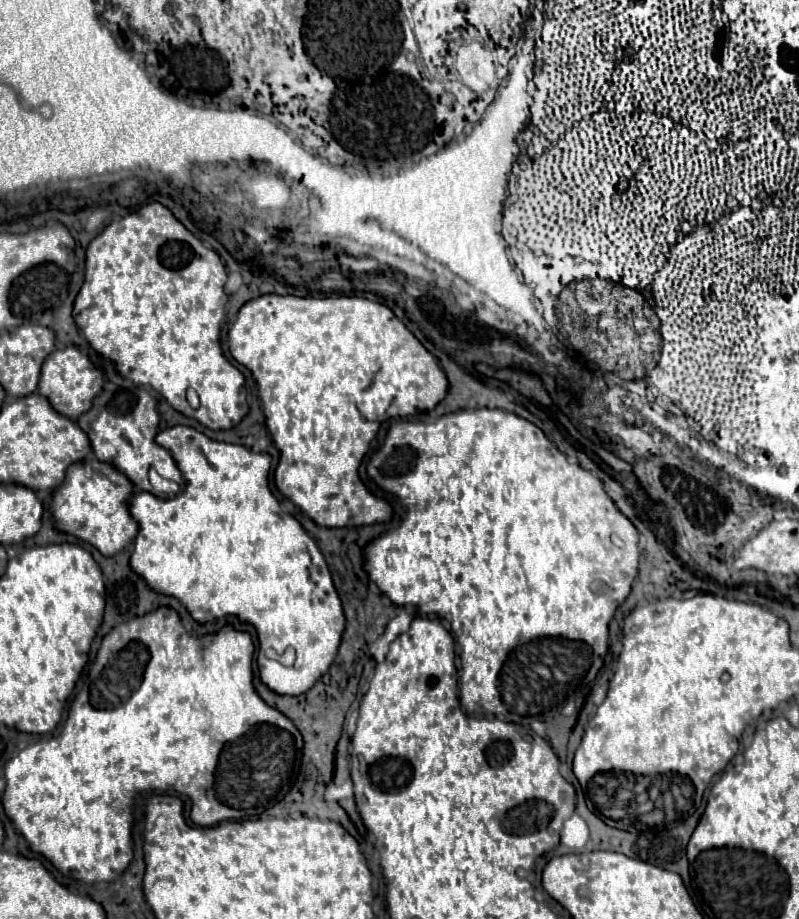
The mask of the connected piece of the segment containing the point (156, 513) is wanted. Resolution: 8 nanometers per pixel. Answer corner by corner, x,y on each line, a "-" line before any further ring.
191,426
167,428
167,430
159,432
155,440
157,440
159,446
167,448
173,454
173,458
177,460
177,466
185,474
185,488
179,494
175,494
173,498
161,498
161,496
155,496
151,492
137,492
129,500
129,506
131,506
129,510
131,510
133,518
141,524
141,530
139,530
137,538
135,538
135,550
131,554
131,568
137,574
141,574
153,590
179,598
197,622
213,622
213,620
217,620
221,616
227,616
227,614
237,614
239,620
251,622
257,628
257,634
259,634
261,652
259,652
259,662
257,664
259,664
261,680
277,694
297,696
297,694
307,692
329,670
329,666
331,666
331,662
333,662
333,658
337,654
337,648
339,648
339,642
341,642
341,634
343,634
343,628
345,628
345,614
343,614
343,606
341,606
339,594
337,594
337,590
333,586
333,578
331,578
329,566
327,566
317,542
303,530
303,526
293,516
283,514
279,500
269,490
271,456
269,454
255,454
255,452
251,452
245,446
239,446
239,444
227,444
227,442
211,440
211,438
207,438
205,434
197,432

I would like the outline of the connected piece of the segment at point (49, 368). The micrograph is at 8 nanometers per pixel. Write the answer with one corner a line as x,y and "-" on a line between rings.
77,346
57,348
43,362
39,394
45,396
59,414
71,420
77,420
83,412
91,408
91,402
101,392
101,388
103,388
103,372
97,370
95,364
89,360
89,356
85,356

